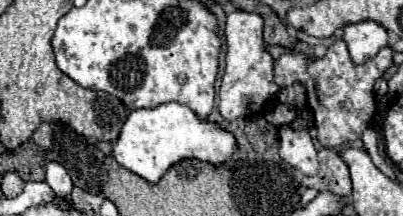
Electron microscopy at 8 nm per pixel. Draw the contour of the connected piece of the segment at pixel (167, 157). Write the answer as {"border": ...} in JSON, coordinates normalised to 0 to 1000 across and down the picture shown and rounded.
{"border":[[[407,477],[382,505],[337,505],[318,532],[313,569],[298,597],[293,644],[278,662],[278,718],[298,773],[337,801],[342,819],[392,847],[402,810],[432,755],[486,727],[496,745],[516,745],[526,764],[556,755],[591,690],[586,644],[546,597],[536,569],[496,560],[491,532],[471,514],[471,495],[452,477]]]}

